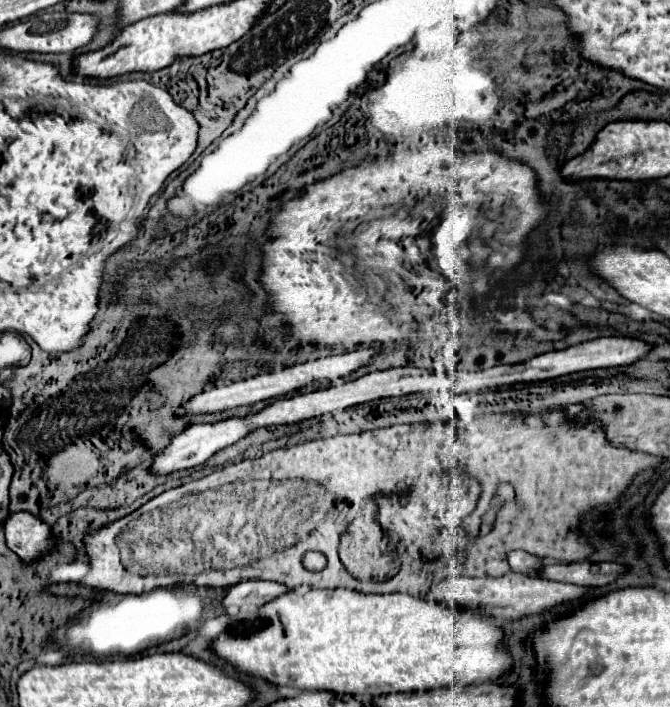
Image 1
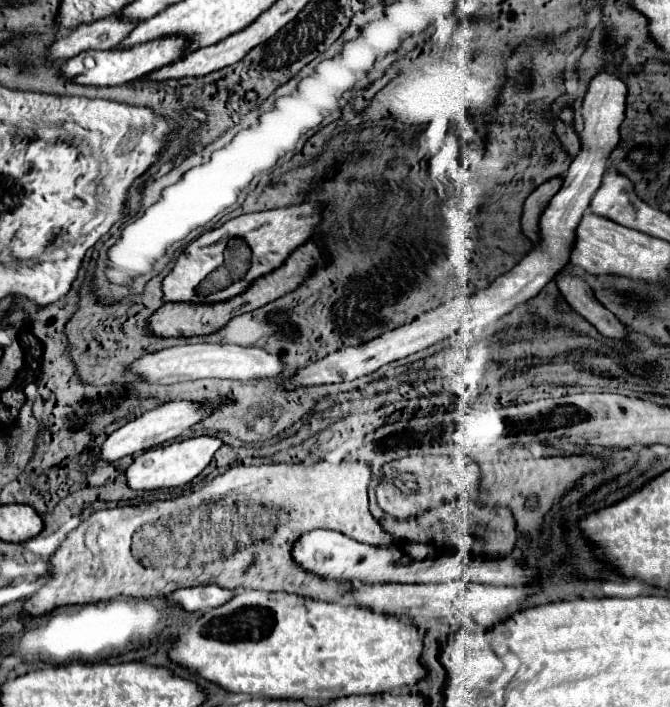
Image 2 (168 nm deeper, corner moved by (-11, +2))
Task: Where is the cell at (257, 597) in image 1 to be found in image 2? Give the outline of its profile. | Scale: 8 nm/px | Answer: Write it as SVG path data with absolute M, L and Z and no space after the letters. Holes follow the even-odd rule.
M217 585L205 587L191 587L191 589L177 589L175 593L167 595L165 601L169 607L181 607L183 611L209 611L213 607L223 605L233 597L233 591L221 589Z

